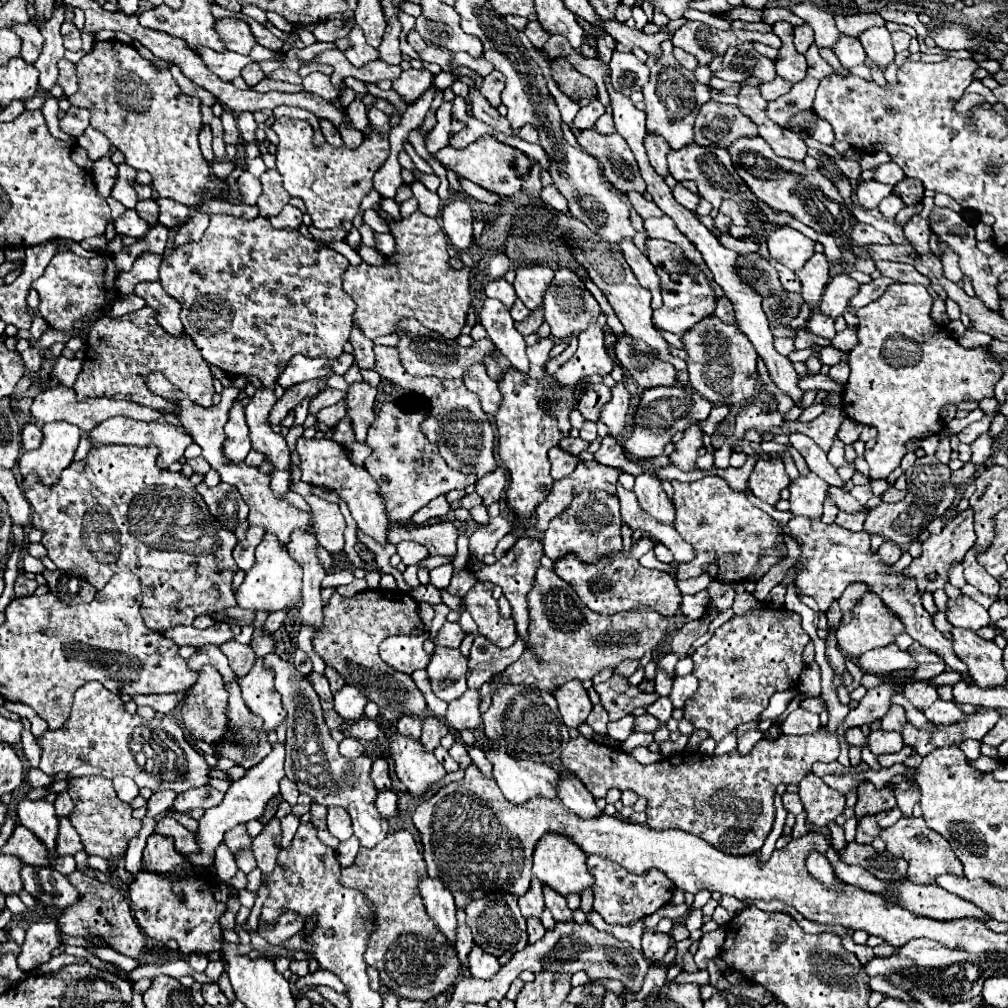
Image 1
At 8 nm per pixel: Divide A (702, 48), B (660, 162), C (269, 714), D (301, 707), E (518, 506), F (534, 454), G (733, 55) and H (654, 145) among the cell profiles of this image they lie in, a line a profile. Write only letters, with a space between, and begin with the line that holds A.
A
B H
C
D
E F
G

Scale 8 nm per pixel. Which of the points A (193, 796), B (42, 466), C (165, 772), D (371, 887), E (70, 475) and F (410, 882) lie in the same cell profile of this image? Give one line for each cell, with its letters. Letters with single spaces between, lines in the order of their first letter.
A
B
C
D F
E

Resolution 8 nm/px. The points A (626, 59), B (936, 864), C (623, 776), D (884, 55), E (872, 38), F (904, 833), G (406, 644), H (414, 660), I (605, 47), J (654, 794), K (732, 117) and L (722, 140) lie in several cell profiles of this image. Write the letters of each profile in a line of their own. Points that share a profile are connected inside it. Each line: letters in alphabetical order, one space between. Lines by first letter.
A
B F
C J
D E
G H
I
K L

